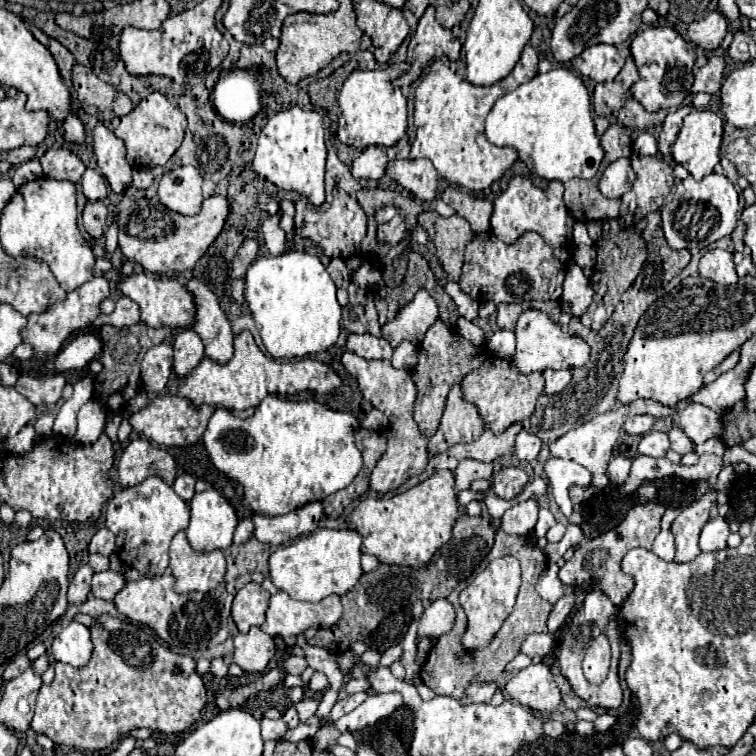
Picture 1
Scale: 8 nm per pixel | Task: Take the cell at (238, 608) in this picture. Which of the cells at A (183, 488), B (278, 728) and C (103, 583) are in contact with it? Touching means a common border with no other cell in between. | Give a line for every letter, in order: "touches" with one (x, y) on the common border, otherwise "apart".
A: apart
B: apart
C: apart

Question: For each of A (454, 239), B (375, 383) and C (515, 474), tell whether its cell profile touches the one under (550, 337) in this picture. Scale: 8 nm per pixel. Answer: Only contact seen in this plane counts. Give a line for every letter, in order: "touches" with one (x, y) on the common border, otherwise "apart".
A: apart
B: apart
C: apart

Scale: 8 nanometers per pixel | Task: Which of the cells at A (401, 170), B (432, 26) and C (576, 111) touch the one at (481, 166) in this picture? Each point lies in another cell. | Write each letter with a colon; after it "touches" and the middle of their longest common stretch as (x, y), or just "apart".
A: touches (429, 161)
B: touches (434, 60)
C: touches (491, 109)

